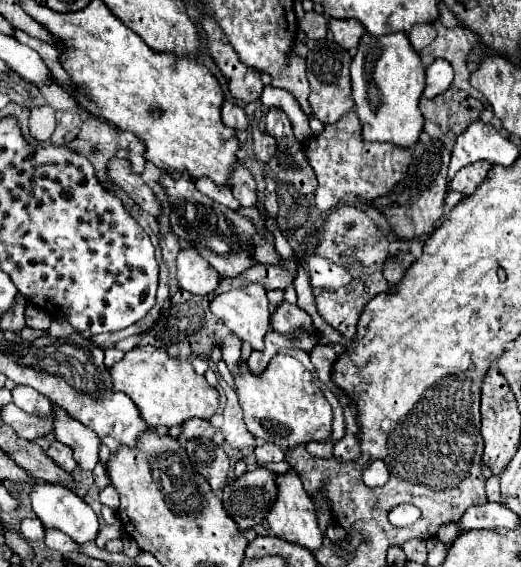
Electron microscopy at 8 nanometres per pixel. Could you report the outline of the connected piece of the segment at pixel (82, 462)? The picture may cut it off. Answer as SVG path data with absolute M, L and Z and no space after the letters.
M53 406L53 410L55 410L55 422L53 422L55 438L73 450L73 458L79 468L93 470L95 464L99 462L99 444L101 442L99 442L97 434L93 434L93 430L89 430L81 422L77 422L67 410L63 410L59 406Z

